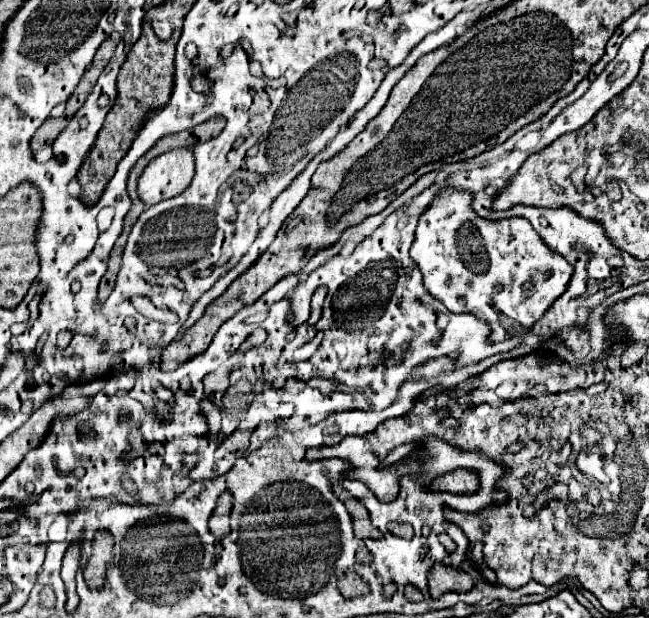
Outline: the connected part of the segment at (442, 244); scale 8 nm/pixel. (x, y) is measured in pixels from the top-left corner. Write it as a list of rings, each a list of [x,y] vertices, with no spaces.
[[[441,188],[429,208],[419,216],[411,260],[423,274],[425,290],[451,312],[473,312],[493,328],[491,340],[501,342],[523,334],[559,298],[571,278],[567,260],[551,252],[529,220],[513,216],[503,220],[481,218],[473,210],[473,192]]]

